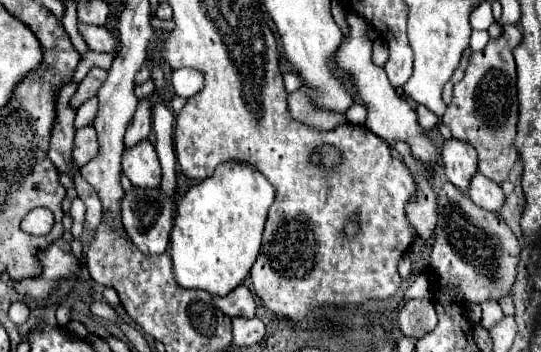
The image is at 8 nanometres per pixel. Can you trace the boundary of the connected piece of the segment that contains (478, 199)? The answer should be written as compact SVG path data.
M476 172L470 180L470 186L468 186L468 196L482 208L490 210L490 212L498 212L504 204L504 192L502 188L488 180L484 174Z

